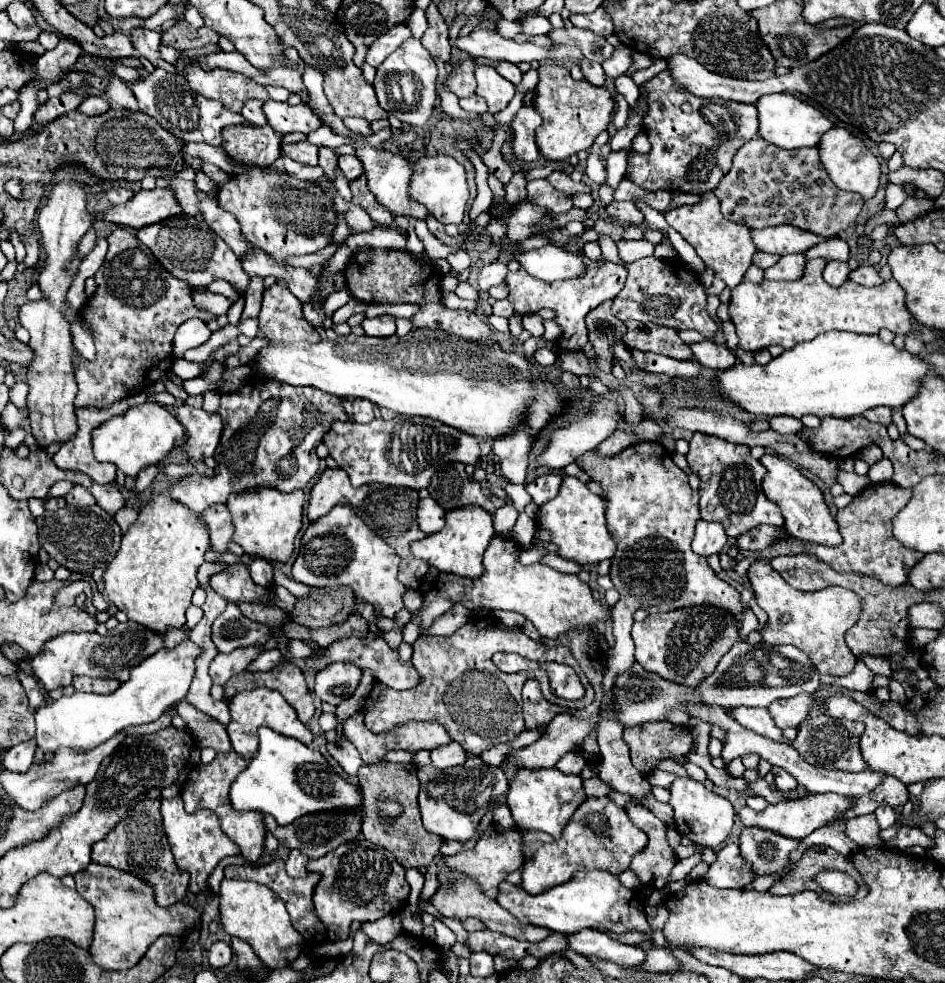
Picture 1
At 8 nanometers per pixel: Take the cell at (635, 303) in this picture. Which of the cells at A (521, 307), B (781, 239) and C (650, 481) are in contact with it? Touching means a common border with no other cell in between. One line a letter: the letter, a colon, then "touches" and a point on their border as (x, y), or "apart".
A: touches (624, 283)
B: apart
C: apart

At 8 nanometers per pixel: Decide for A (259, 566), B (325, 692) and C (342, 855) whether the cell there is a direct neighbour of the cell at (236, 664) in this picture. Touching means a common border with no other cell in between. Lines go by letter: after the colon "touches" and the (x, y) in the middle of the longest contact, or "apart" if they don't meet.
A: apart
B: apart
C: apart

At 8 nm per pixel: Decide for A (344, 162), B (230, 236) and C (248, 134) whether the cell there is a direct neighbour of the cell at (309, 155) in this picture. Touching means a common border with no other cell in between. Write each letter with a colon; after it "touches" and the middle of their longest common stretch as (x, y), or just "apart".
A: apart
B: apart
C: touches (279, 149)

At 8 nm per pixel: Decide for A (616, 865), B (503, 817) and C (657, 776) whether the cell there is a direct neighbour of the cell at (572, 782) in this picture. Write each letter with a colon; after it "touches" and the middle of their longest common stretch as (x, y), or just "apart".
A: touches (563, 828)
B: touches (511, 816)
C: apart

